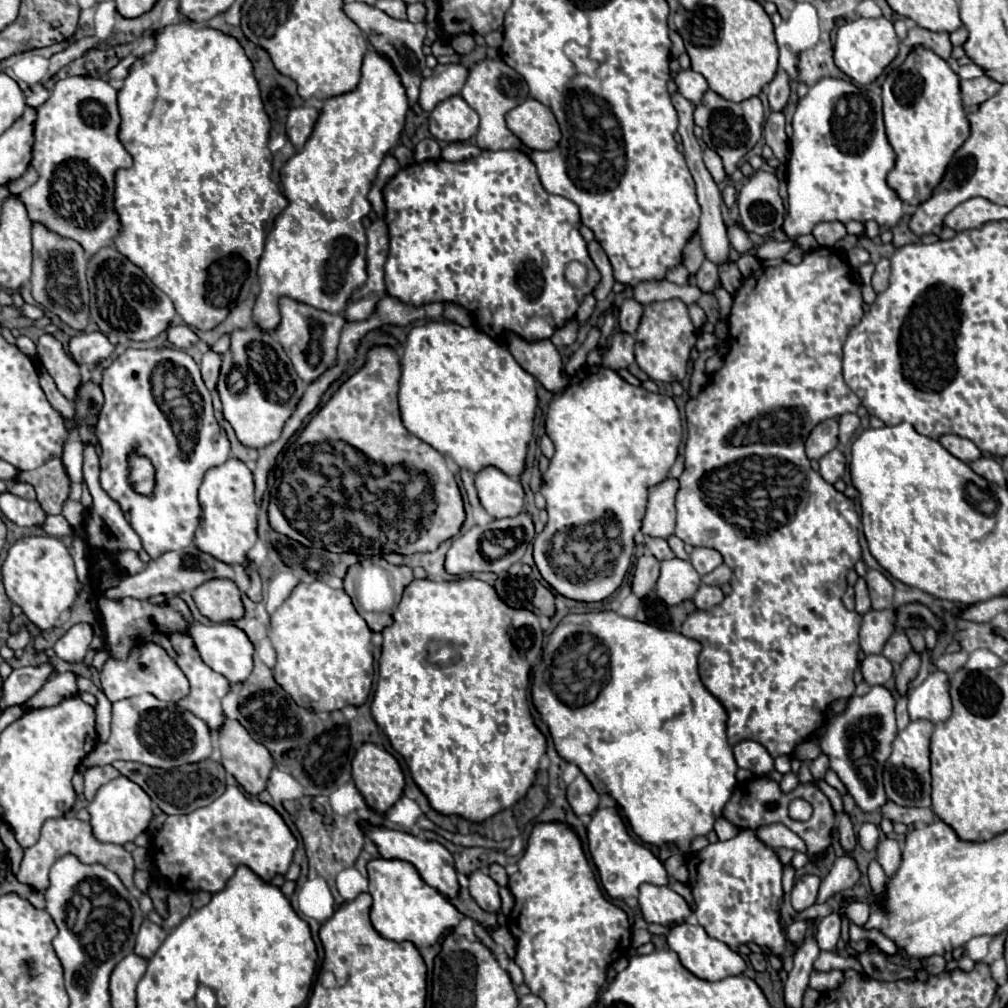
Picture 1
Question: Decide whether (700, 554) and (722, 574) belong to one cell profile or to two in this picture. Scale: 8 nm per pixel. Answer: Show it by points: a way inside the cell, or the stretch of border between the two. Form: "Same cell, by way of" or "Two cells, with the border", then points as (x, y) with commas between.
Two cells, with the border (701, 576), (707, 575), (707, 573), (711, 573), (713, 569), (716, 569), (717, 567), (719, 567), (719, 565), (722, 565), (724, 562)

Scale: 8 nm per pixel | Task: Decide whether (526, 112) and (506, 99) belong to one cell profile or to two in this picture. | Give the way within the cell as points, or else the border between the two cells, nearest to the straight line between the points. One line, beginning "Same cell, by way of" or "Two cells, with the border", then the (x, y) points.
Two cells, with the border (522, 143), (522, 141), (507, 127), (505, 115), (511, 109), (513, 109), (513, 107), (521, 105), (523, 101), (526, 101), (528, 98), (530, 98)

